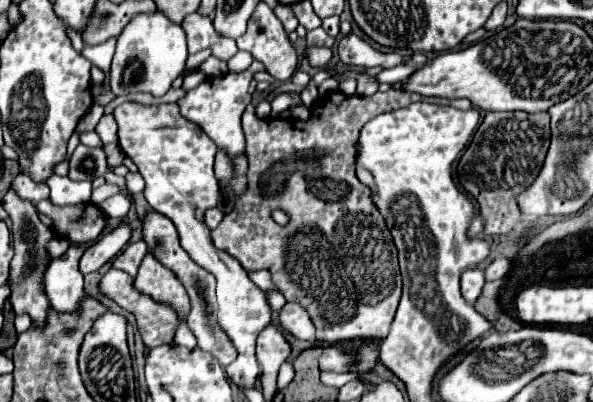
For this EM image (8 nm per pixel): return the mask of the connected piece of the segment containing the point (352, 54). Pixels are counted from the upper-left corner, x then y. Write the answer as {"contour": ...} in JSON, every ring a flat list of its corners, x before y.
{"contour":[[349,33,345,37,341,37,337,41,337,49,339,49,339,57,345,65,355,65,355,67,375,67,375,65,383,65,383,67,397,67,405,61,409,61,411,57,401,55,397,51,393,53,381,53,375,51,367,41,359,39,357,35]]}

